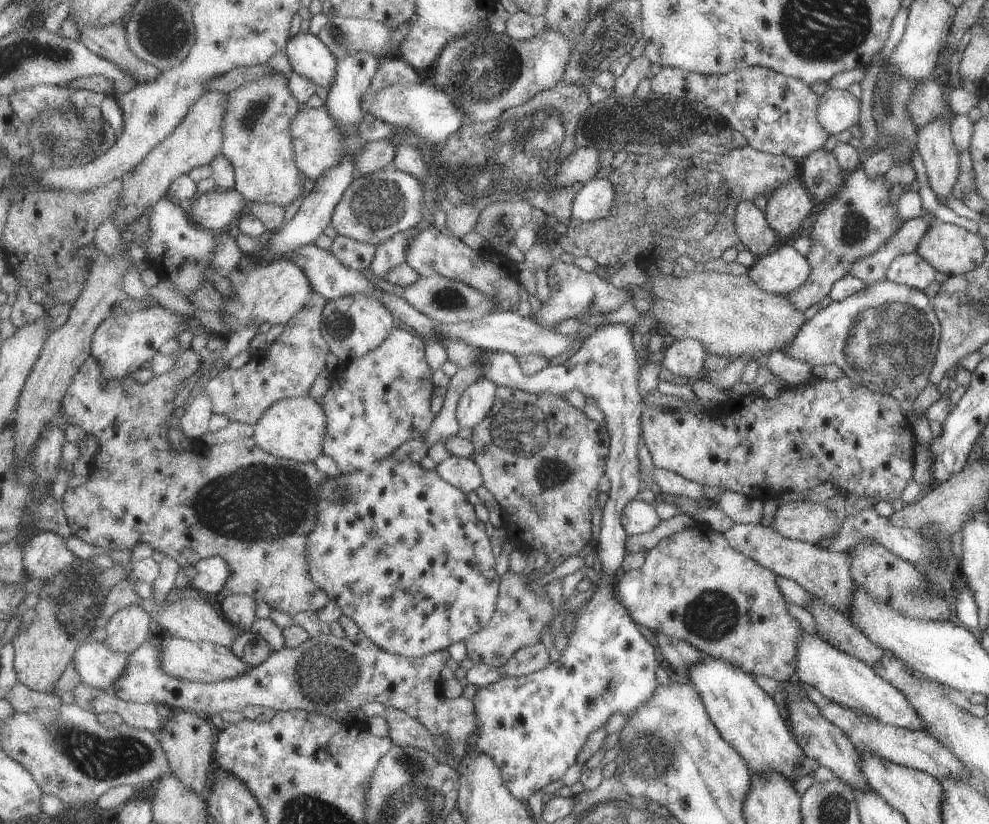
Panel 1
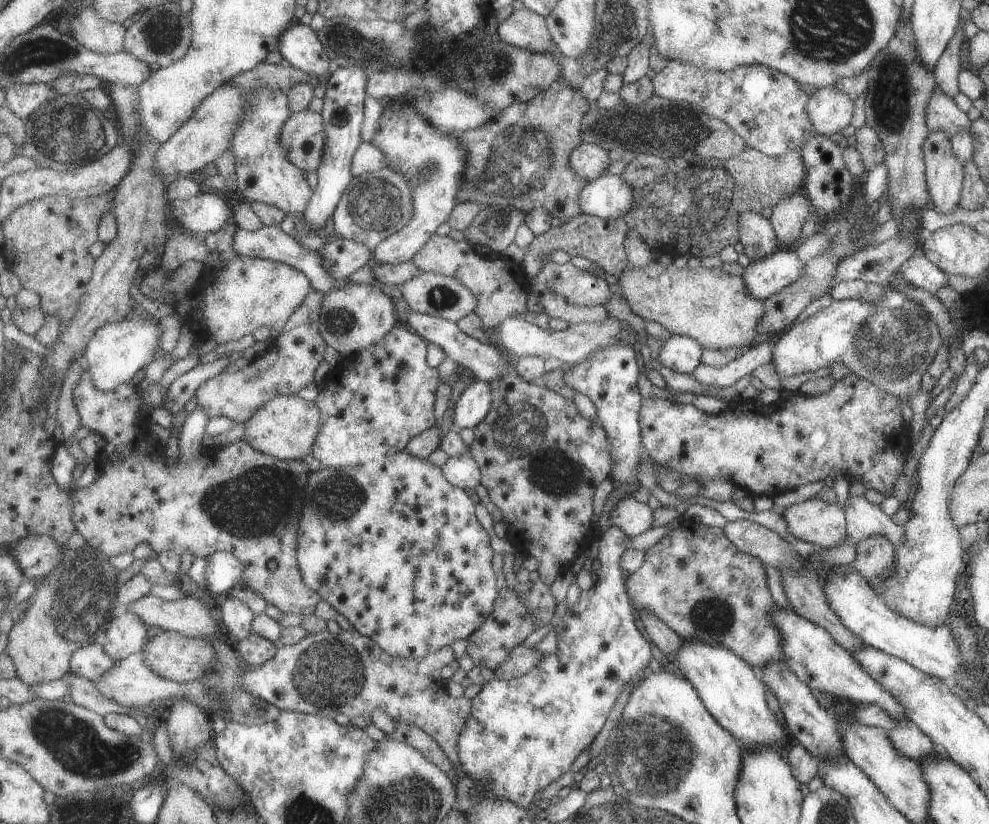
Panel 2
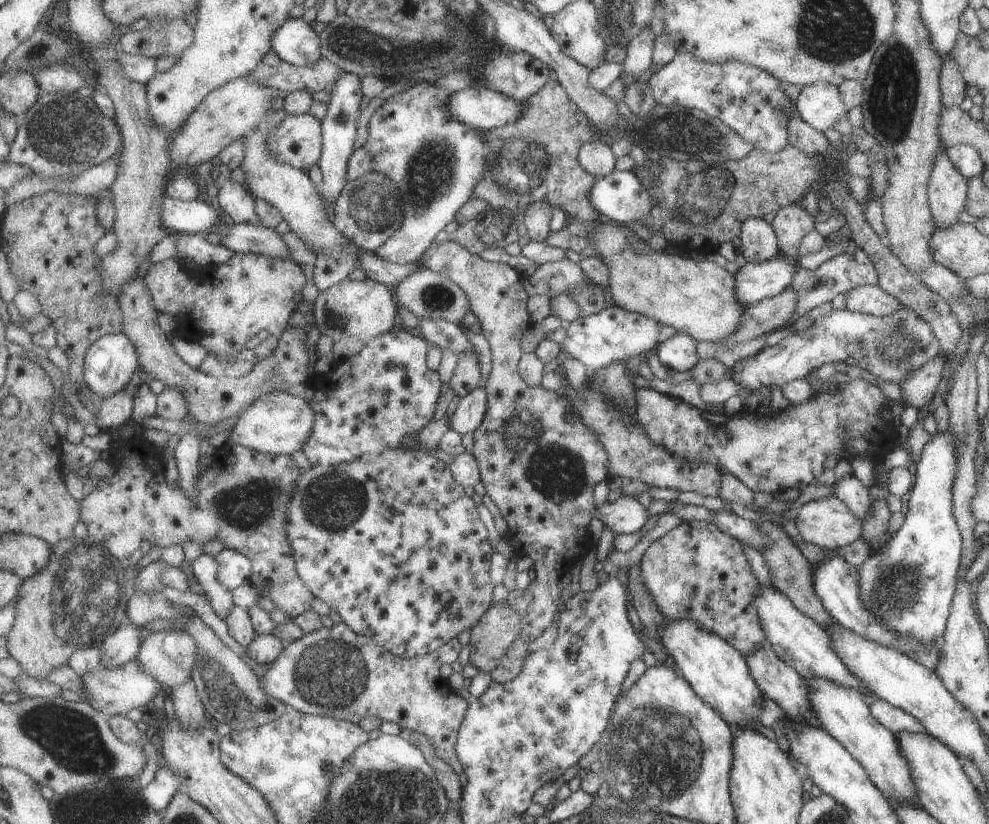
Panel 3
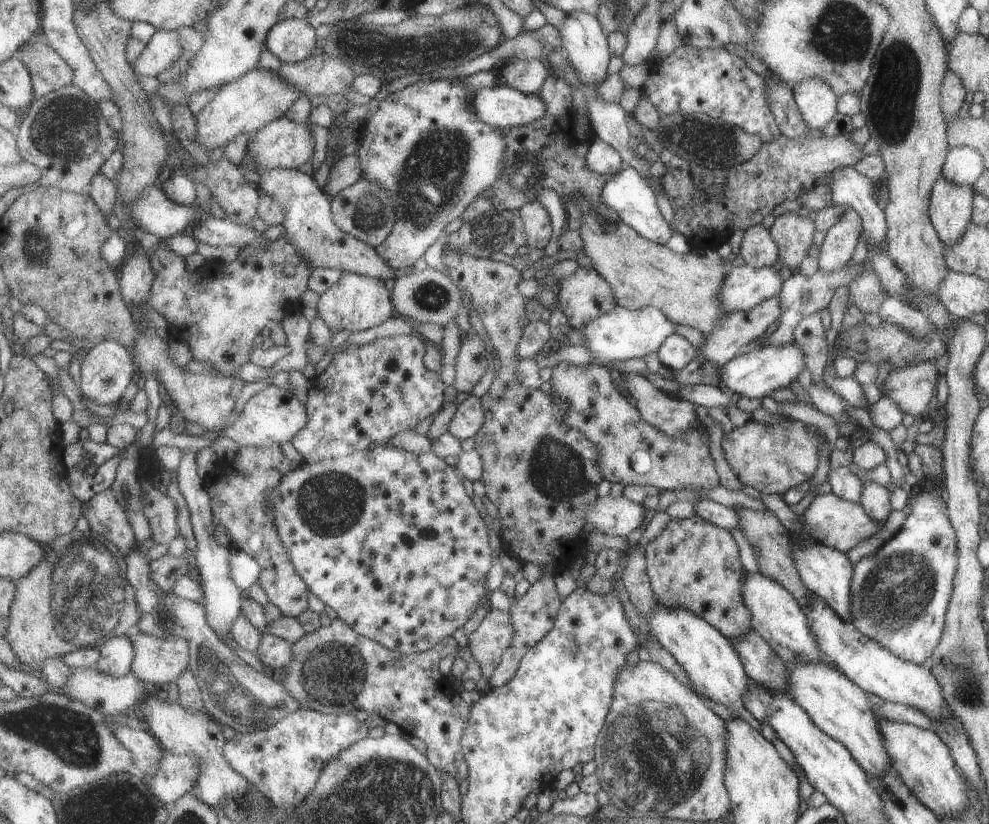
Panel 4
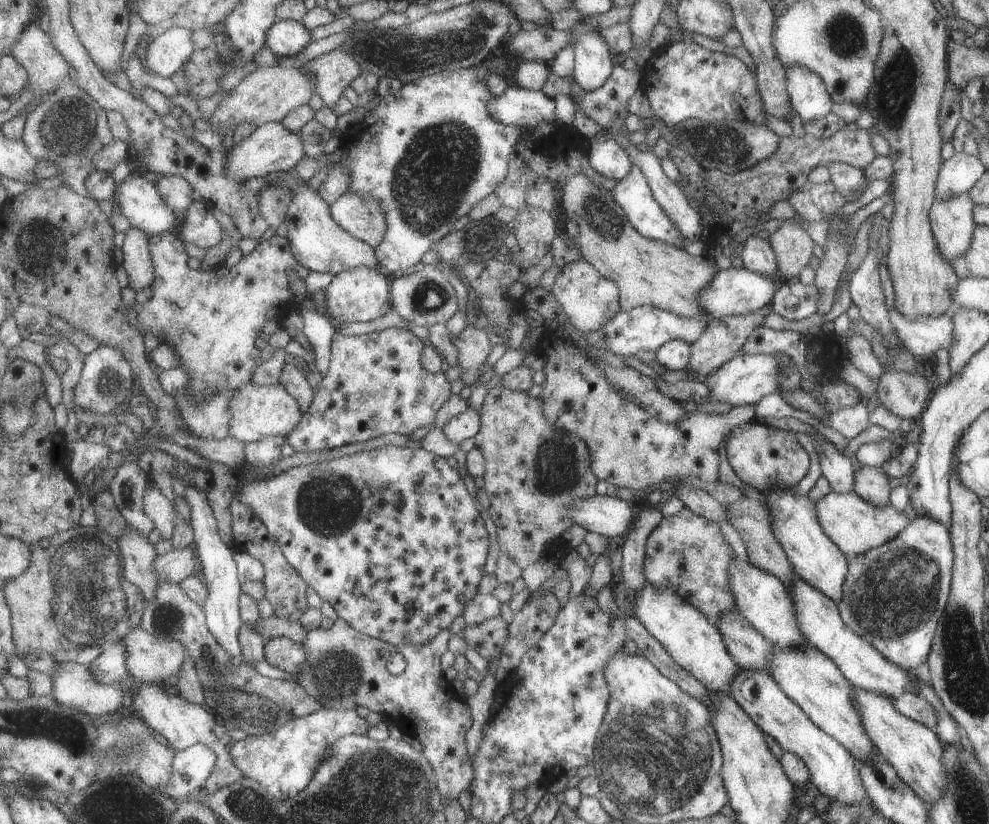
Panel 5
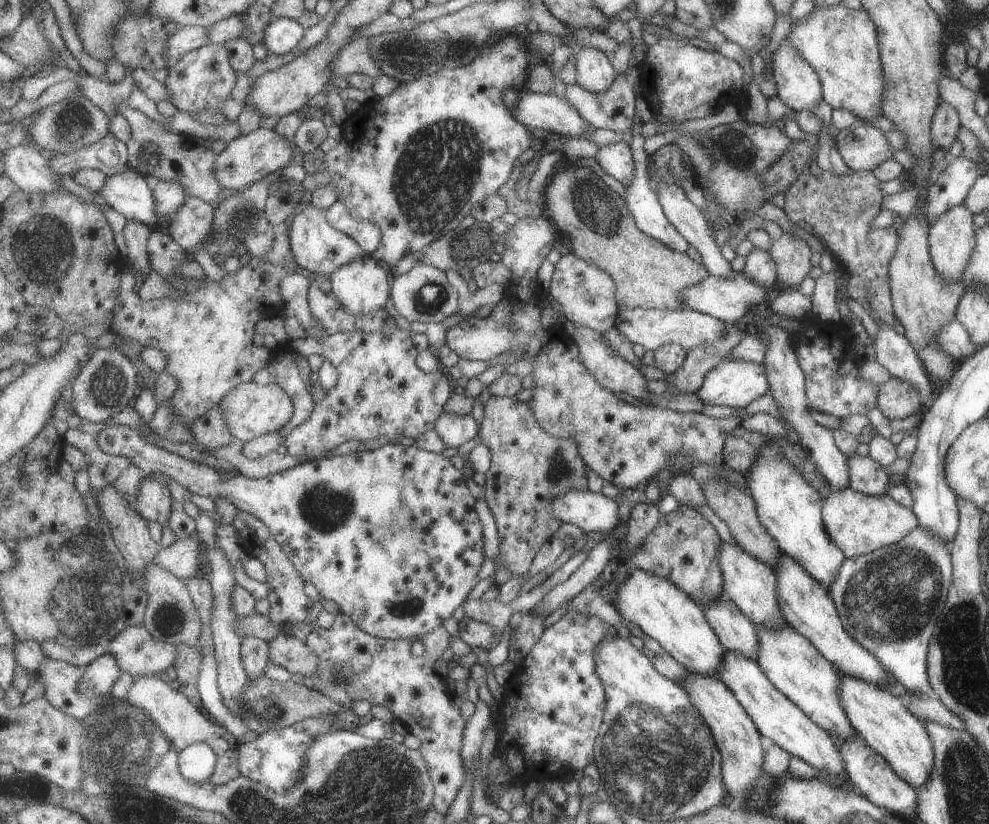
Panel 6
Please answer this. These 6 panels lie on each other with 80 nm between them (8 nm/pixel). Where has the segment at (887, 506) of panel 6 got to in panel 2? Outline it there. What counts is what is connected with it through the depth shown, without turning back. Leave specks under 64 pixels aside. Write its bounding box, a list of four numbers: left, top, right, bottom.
[784,499,847,548]

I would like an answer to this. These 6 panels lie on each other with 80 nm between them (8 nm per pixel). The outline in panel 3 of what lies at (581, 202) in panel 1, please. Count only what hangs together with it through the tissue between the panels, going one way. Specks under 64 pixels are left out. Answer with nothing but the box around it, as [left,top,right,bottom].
[589,170,655,224]

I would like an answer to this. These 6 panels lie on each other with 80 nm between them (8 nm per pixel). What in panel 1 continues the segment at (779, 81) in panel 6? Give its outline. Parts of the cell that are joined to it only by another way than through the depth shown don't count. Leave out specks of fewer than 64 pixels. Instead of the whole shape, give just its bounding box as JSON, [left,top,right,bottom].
[817,89,860,136]

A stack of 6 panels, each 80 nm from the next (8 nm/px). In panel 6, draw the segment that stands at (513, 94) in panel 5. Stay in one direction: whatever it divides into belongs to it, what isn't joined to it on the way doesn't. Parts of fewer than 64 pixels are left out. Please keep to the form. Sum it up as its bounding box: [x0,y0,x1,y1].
[514,90,591,138]

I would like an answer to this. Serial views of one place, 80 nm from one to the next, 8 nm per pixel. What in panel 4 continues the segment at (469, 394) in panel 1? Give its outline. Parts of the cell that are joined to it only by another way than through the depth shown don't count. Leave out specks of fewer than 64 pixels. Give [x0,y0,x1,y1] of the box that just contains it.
[450,394,486,440]

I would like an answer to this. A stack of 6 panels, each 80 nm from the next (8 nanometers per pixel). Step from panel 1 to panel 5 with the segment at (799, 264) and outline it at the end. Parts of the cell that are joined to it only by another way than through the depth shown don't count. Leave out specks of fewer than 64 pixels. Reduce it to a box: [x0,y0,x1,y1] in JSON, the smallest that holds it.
[698,268,776,318]

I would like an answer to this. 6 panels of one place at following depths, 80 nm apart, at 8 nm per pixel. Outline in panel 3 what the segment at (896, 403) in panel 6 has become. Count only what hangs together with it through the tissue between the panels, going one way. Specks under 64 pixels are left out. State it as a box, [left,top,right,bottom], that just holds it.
[899,352,946,412]

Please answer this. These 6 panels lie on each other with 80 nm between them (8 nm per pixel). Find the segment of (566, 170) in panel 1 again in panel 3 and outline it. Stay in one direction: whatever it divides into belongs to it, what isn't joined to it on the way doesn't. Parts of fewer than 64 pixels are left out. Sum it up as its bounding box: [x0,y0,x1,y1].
[578,141,617,178]

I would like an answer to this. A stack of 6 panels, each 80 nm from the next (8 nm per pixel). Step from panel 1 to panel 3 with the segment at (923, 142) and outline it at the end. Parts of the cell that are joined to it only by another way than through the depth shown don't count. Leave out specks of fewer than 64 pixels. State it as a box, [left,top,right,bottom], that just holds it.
[929,146,969,229]

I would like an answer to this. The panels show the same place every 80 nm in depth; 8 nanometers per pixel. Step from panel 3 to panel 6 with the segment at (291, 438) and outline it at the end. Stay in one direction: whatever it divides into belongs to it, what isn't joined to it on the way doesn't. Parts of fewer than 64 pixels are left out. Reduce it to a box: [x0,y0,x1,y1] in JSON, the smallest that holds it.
[221,381,296,444]

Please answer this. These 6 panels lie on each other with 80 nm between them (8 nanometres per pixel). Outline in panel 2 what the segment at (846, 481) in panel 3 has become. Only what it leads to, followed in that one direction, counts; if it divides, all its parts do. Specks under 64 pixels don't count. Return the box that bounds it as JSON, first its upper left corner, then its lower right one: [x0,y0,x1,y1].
[836,494,905,546]

